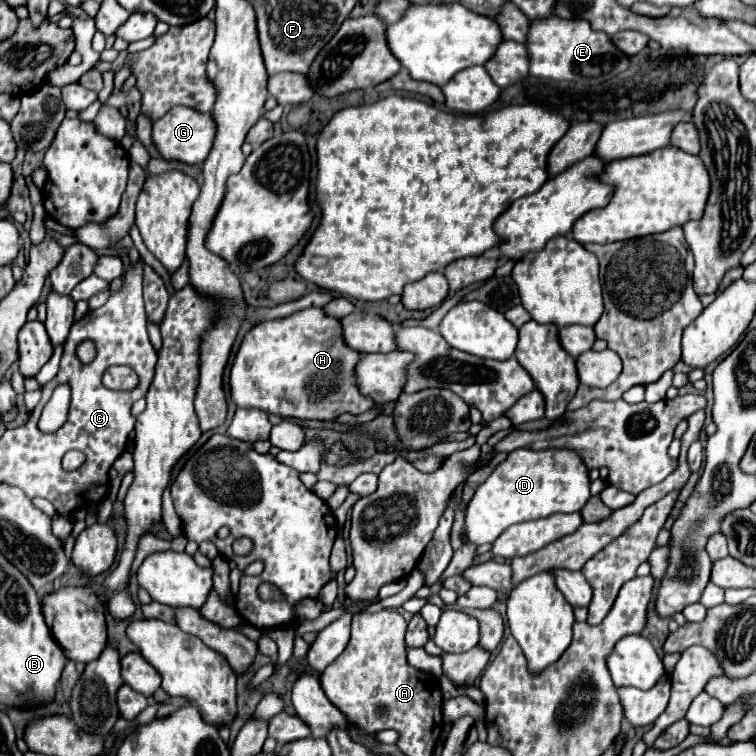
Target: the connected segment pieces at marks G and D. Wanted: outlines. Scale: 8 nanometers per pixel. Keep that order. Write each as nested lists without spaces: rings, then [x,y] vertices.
[[[182,105],[182,107],[170,109],[162,119],[154,121],[152,137],[164,159],[170,159],[170,161],[178,159],[190,165],[202,165],[216,137],[216,121],[212,113],[196,113],[196,109],[188,109]]]
[[[516,449],[500,467],[476,489],[464,511],[464,533],[468,543],[492,543],[514,523],[550,517],[554,513],[576,513],[590,499],[588,469],[576,453],[568,449]]]

